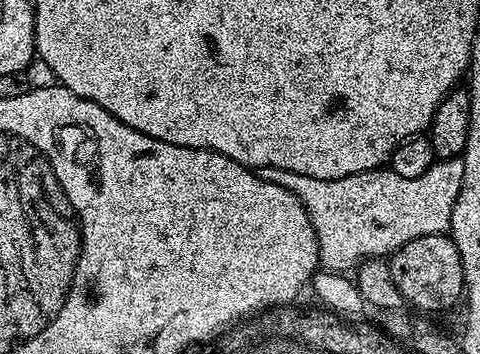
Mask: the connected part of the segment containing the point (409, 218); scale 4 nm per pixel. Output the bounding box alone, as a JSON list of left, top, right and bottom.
[257,158,463,274]

